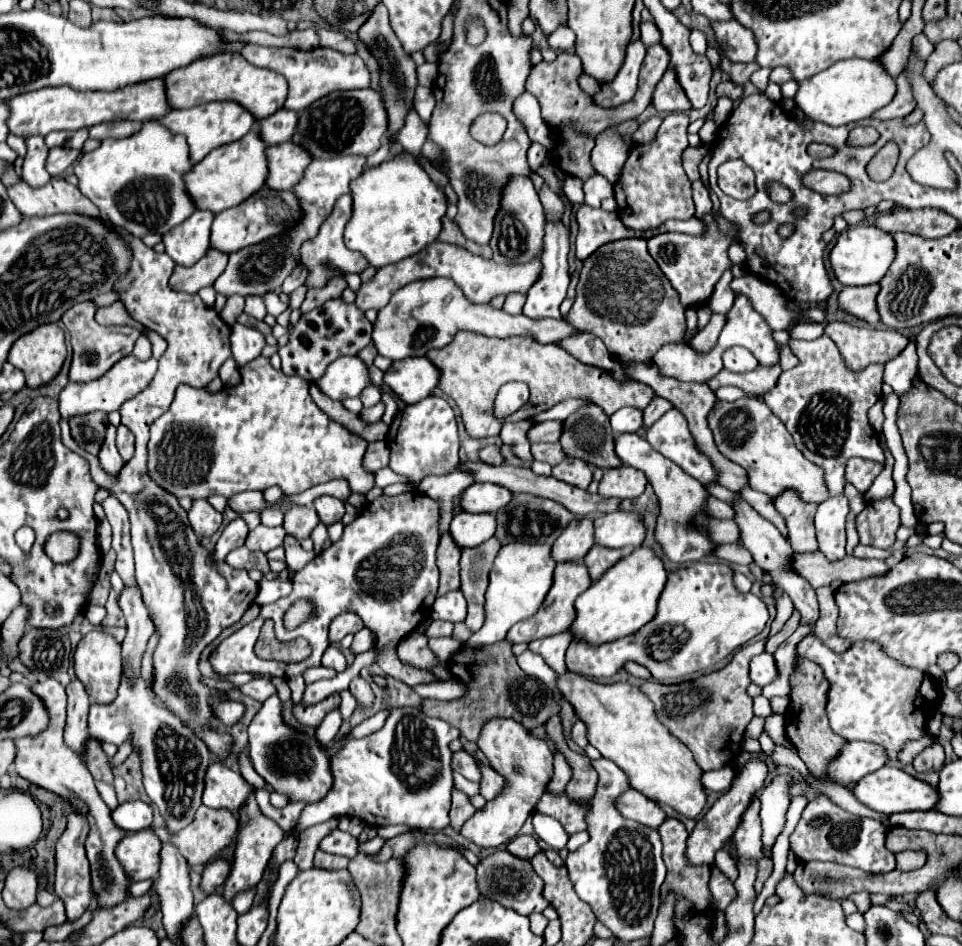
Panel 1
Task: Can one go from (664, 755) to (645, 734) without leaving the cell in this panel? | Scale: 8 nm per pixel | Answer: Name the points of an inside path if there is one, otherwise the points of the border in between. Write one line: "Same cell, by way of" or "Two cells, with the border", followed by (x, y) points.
Same cell, by way of (650, 749)

